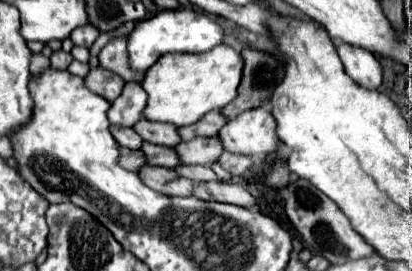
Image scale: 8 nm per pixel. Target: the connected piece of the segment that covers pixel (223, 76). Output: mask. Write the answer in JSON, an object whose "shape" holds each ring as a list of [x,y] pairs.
{"shape":[[[227,44],[215,46],[213,50],[203,54],[163,54],[147,70],[147,78],[141,82],[141,86],[149,94],[145,118],[153,122],[169,122],[169,124],[175,124],[177,128],[195,124],[213,108],[225,108],[229,102],[233,102],[237,98],[237,88],[241,84],[241,78],[243,78],[243,58],[237,50],[233,50]]]}

